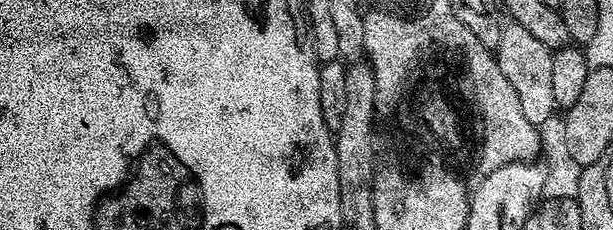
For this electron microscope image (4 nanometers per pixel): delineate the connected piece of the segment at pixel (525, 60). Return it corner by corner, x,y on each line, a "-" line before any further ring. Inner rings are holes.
506,22
502,26
496,55
500,70
504,70
504,78
508,78
512,90
516,90
516,98
520,98
520,110
524,118
533,124
545,126
550,115
556,112
552,98
552,49
540,42
531,31
524,30
523,26

